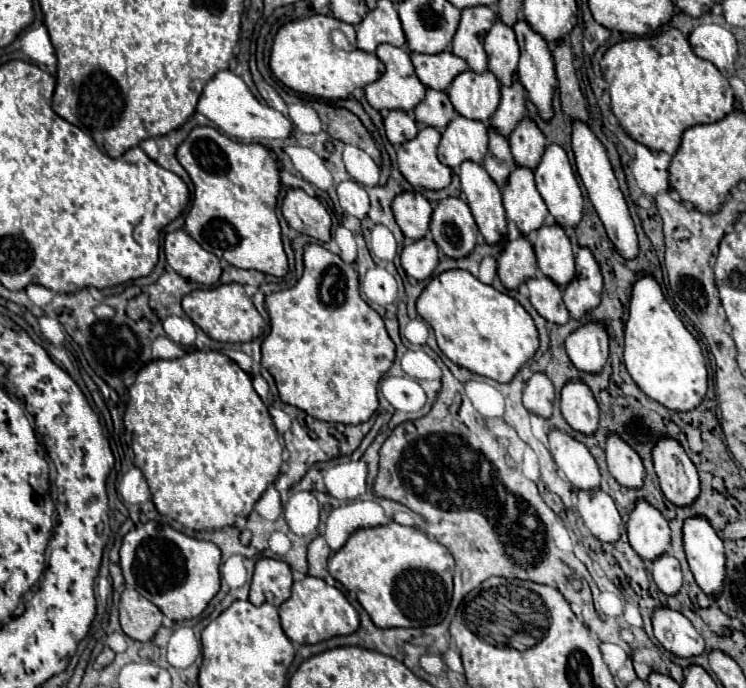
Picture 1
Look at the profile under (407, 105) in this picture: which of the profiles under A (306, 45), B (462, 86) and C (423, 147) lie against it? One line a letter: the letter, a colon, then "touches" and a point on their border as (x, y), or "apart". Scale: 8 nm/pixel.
A: touches (383, 71)
B: apart
C: apart

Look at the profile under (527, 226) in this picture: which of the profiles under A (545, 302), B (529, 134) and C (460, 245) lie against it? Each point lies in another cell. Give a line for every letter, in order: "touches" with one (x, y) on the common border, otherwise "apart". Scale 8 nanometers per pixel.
A: apart
B: touches (524, 168)
C: apart

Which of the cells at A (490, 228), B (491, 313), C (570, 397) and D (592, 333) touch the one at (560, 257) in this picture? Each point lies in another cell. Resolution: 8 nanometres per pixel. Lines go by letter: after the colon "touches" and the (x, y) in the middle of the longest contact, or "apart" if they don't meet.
A: apart
B: apart
C: apart
D: apart

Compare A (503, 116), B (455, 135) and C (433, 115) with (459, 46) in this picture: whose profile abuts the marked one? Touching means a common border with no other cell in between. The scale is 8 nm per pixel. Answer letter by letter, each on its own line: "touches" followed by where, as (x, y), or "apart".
A: apart
B: apart
C: apart

